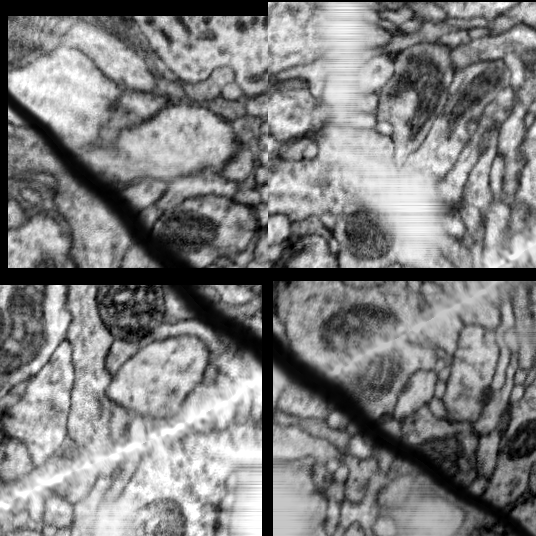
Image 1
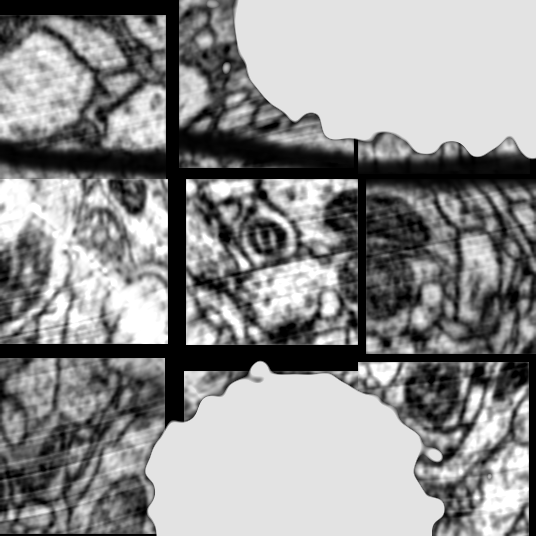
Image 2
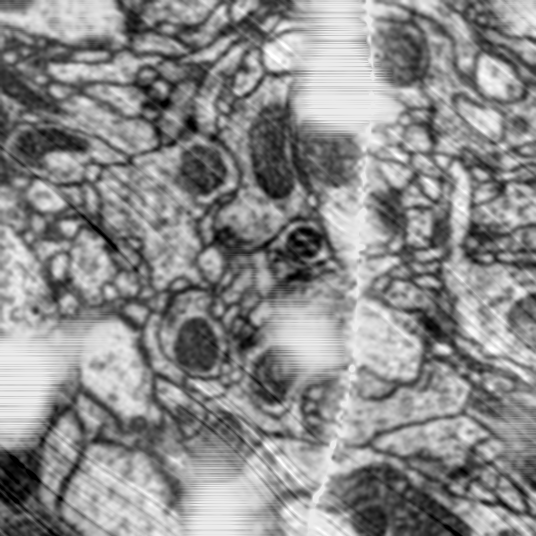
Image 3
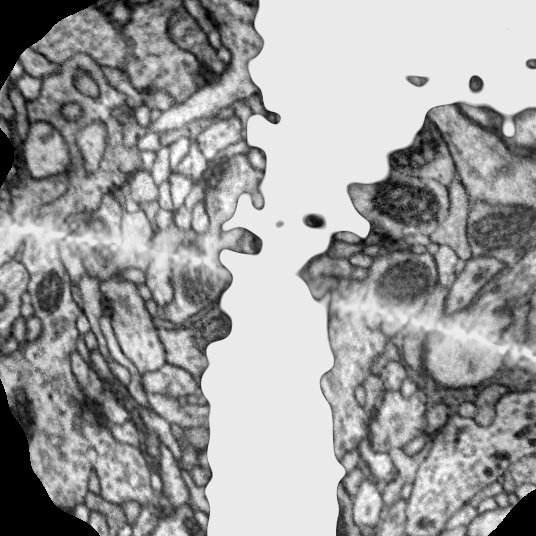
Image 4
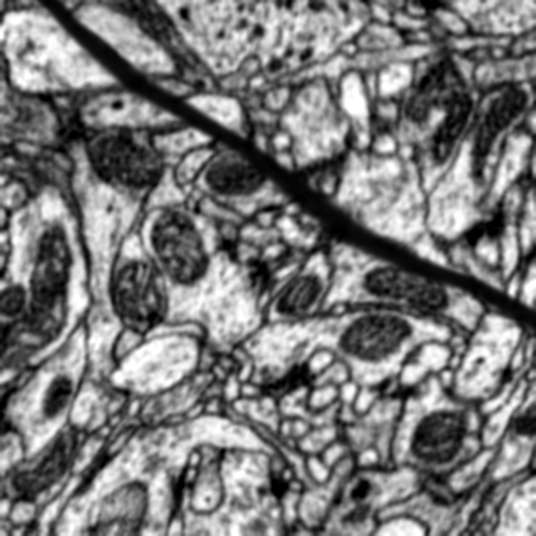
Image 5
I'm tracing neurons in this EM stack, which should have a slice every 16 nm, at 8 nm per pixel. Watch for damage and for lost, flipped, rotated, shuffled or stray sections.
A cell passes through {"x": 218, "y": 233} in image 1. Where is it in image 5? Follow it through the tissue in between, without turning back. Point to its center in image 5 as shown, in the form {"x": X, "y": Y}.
{"x": 254, "y": 176}

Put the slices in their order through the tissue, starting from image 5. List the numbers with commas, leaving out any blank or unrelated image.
5, 1, 4, 3, 2

